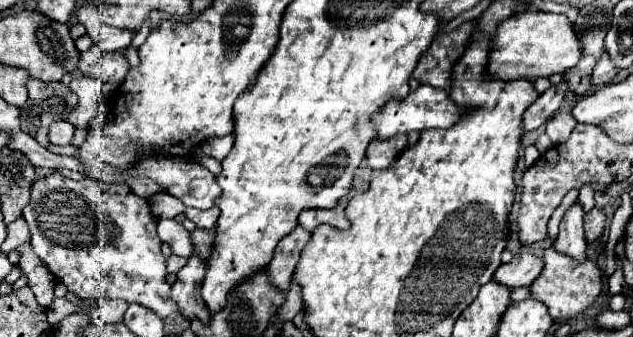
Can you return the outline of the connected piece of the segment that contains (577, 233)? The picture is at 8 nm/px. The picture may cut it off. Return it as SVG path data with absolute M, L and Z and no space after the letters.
M575 203L563 217L559 235L553 243L553 247L559 253L565 253L573 257L577 263L583 263L587 259L587 241L585 241L585 231L583 231L583 209L579 203Z

